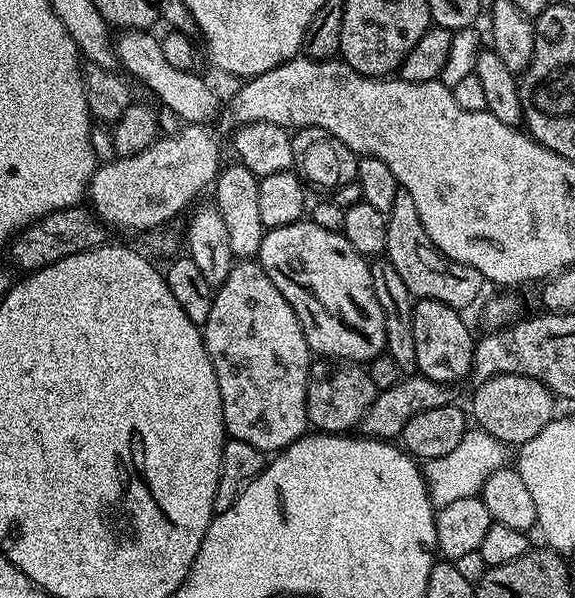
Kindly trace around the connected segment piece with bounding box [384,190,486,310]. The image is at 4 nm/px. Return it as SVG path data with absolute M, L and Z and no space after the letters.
M401 190L396 195L394 204L386 215L386 259L394 266L394 270L398 270L402 282L406 282L406 290L410 290L413 298L446 302L446 306L457 310L465 310L464 308L470 307L476 299L481 299L480 291L486 288L484 276L478 274L474 266L466 266L462 262L446 258L446 254L442 254L438 246L430 242L418 218L418 210L414 210L414 198L410 198L408 192Z

